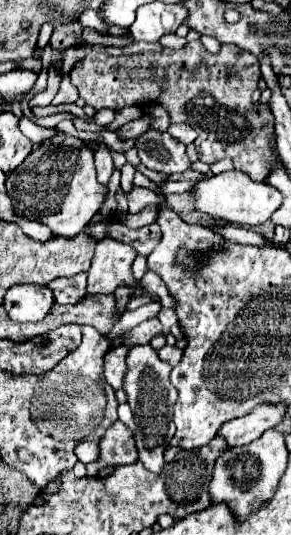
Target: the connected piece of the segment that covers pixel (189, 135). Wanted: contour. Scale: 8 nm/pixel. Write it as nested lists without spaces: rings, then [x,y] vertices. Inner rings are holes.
[[[170,124],[170,128],[168,128],[168,134],[172,136],[172,138],[176,138],[176,140],[180,140],[182,144],[192,144],[194,140],[196,140],[196,130],[194,128],[190,128],[188,124]]]

